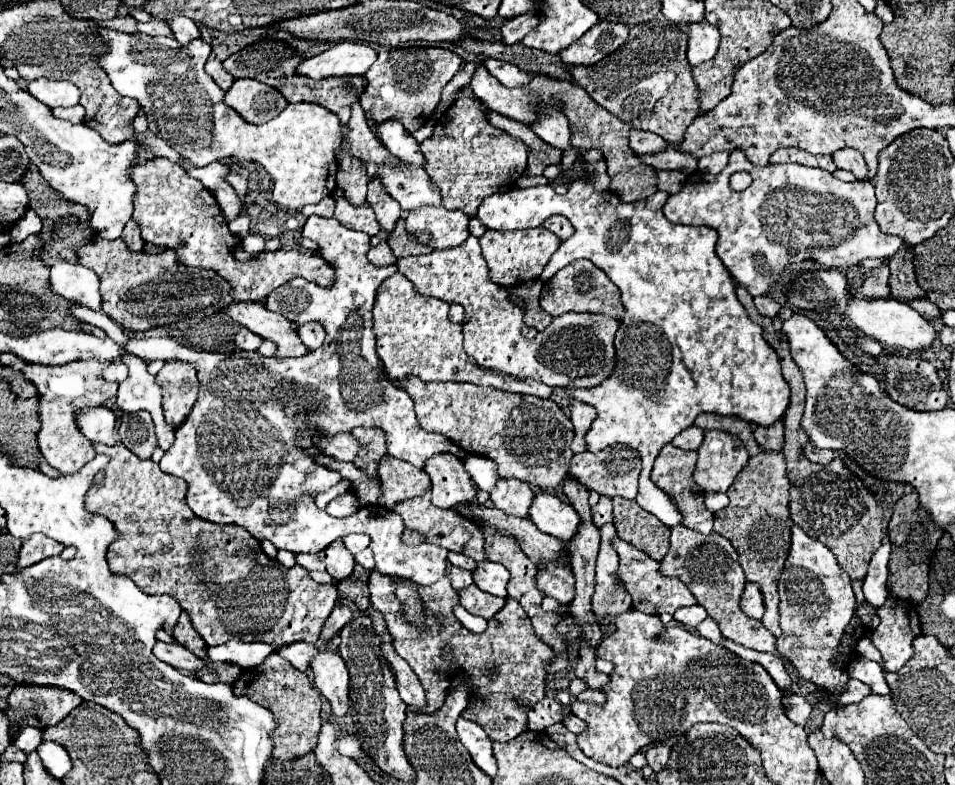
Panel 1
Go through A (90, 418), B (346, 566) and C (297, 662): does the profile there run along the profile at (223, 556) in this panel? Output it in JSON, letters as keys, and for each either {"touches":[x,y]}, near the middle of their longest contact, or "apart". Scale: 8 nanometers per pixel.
{"A":{"touches":[106,444]},"B":{"touches":[303,567]},"C":{"touches":[295,641]}}

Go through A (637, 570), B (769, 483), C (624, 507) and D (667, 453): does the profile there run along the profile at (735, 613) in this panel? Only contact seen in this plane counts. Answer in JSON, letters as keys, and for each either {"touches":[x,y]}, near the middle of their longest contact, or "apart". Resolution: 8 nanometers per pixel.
{"A":{"touches":[680,580]},"B":{"touches":[734,550]},"C":{"touches":[669,544]},"D":{"touches":[695,530]}}

